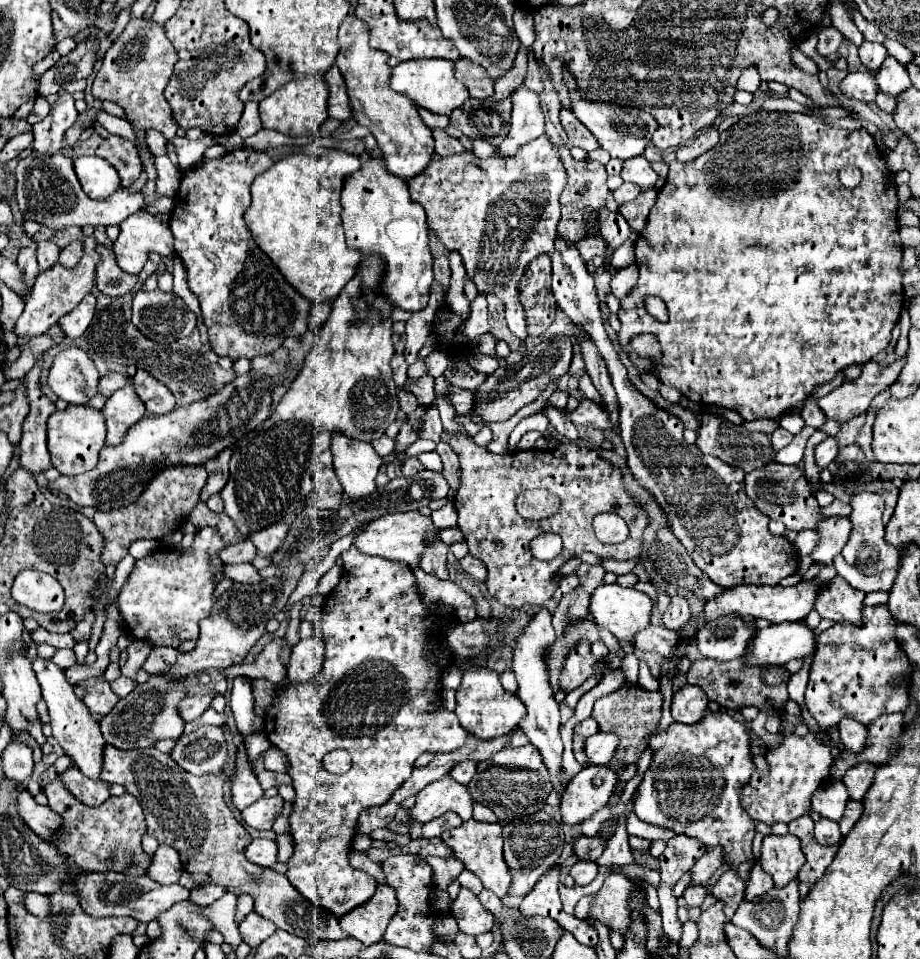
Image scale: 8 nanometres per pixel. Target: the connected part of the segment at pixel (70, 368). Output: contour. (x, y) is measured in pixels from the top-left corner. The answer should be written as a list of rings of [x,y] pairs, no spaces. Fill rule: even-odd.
[[[67,347],[57,353],[49,371],[51,391],[67,403],[87,403],[99,391],[101,375],[89,355],[79,347]],[[85,389],[85,401],[83,401]]]

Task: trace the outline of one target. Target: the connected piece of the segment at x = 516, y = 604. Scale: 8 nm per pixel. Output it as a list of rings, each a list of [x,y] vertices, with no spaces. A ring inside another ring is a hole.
[[[445,377],[435,379],[435,405],[439,409],[443,429],[457,435],[451,437],[447,443],[459,457],[461,483],[453,501],[459,513],[459,529],[465,535],[469,553],[487,565],[487,589],[501,605],[507,605],[511,609],[521,609],[525,605],[543,607],[545,601],[549,601],[559,587],[555,577],[559,575],[561,565],[585,551],[591,551],[601,559],[617,561],[641,555],[643,533],[647,529],[649,517],[645,509],[641,509],[641,505],[635,503],[633,497],[627,493],[619,467],[603,459],[597,449],[589,449],[577,443],[563,443],[559,451],[517,449],[515,453],[495,455],[485,447],[479,447],[471,439],[471,435],[467,435],[465,429],[457,423],[457,411],[449,401],[449,387],[451,383]],[[525,489],[549,489],[551,493],[555,493],[561,499],[559,513],[543,521],[527,523],[513,509],[515,497]],[[599,513],[617,513],[619,517],[623,517],[629,525],[627,541],[619,545],[601,543],[593,531],[593,519]],[[543,531],[553,531],[563,539],[565,549],[551,561],[539,561],[529,553],[529,541]],[[495,541],[501,541],[503,547],[495,547]]]

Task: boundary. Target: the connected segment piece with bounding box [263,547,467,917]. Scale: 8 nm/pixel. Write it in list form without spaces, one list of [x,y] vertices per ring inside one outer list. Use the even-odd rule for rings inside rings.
[[[353,547],[343,551],[341,559],[343,577],[321,607],[321,637],[327,647],[323,667],[309,683],[289,683],[273,691],[273,701],[265,713],[263,729],[271,745],[287,755],[287,773],[291,775],[297,793],[289,817],[289,833],[293,835],[295,849],[287,861],[285,875],[299,893],[337,917],[369,901],[377,889],[377,881],[371,875],[351,867],[349,863],[353,837],[357,833],[357,819],[361,811],[383,805],[409,779],[415,759],[427,747],[427,735],[433,737],[433,733],[421,727],[453,727],[455,749],[467,739],[467,733],[461,729],[455,713],[449,715],[433,711],[433,701],[437,697],[433,675],[443,675],[447,669],[445,661],[451,657],[445,643],[445,631],[449,625],[439,623],[439,661],[437,655],[425,657],[423,645],[425,639],[437,631],[439,609],[425,607],[421,603],[411,567],[401,561],[357,553]],[[333,749],[345,749],[353,757],[353,765],[345,775],[331,775],[323,767],[323,755]]]

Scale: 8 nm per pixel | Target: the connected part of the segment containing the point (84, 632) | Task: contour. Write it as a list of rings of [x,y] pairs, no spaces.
[[[87,613],[83,621],[77,623],[77,627],[71,631],[71,635],[75,637],[75,641],[83,641],[83,639],[89,639],[91,635],[91,625],[93,625],[93,613]]]

